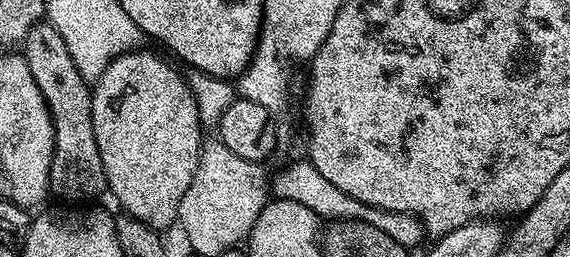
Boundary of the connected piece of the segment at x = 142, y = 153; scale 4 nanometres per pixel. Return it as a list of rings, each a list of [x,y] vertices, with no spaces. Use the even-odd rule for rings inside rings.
[[[137,48],[129,51],[128,54],[118,55],[116,59],[110,62],[109,66],[97,82],[92,86],[92,115],[94,116],[94,140],[98,140],[98,156],[102,156],[102,168],[106,172],[108,181],[107,189],[112,190],[114,197],[120,201],[120,210],[129,214],[131,218],[142,220],[142,224],[151,226],[153,230],[161,232],[167,231],[168,225],[177,221],[179,212],[179,201],[185,195],[190,187],[190,182],[194,179],[195,169],[198,168],[200,146],[202,141],[202,125],[199,118],[198,104],[192,95],[191,88],[188,86],[188,79],[182,73],[179,74],[170,63],[164,58],[159,58],[156,54],[151,54],[145,48]]]

